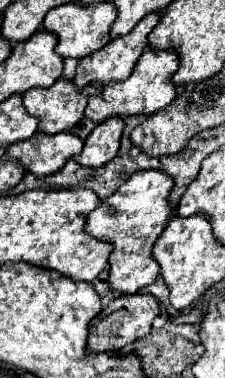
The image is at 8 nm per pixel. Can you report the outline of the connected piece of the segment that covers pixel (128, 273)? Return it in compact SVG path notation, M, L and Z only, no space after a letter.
M137 171L123 183L111 197L103 199L101 205L89 213L85 231L91 237L113 243L113 253L109 257L109 285L111 289L131 295L151 285L159 275L159 263L153 259L153 245L157 237L169 223L171 207L169 193L173 189L173 179L163 171Z

